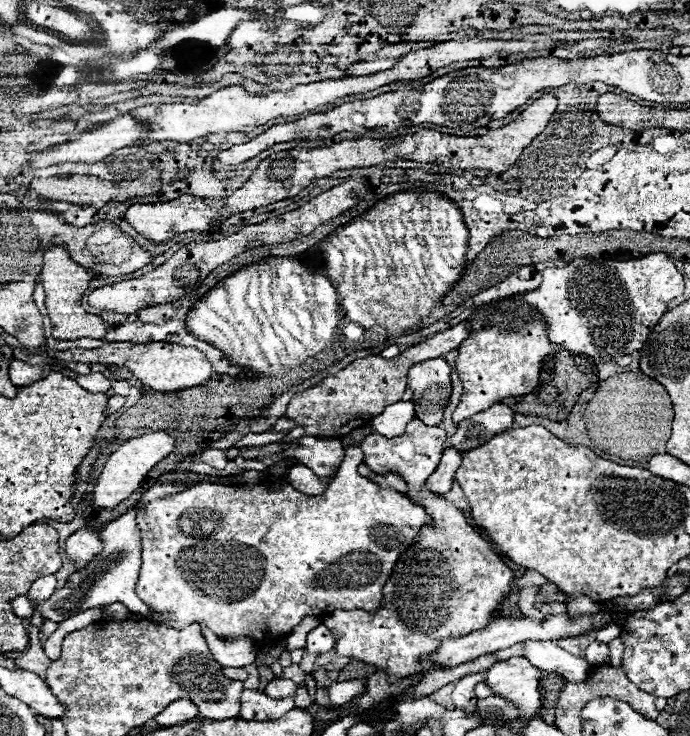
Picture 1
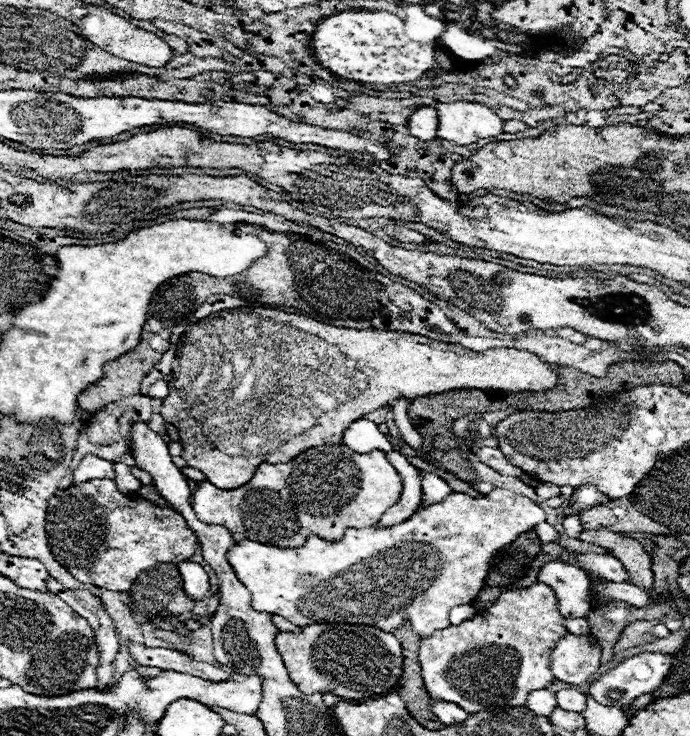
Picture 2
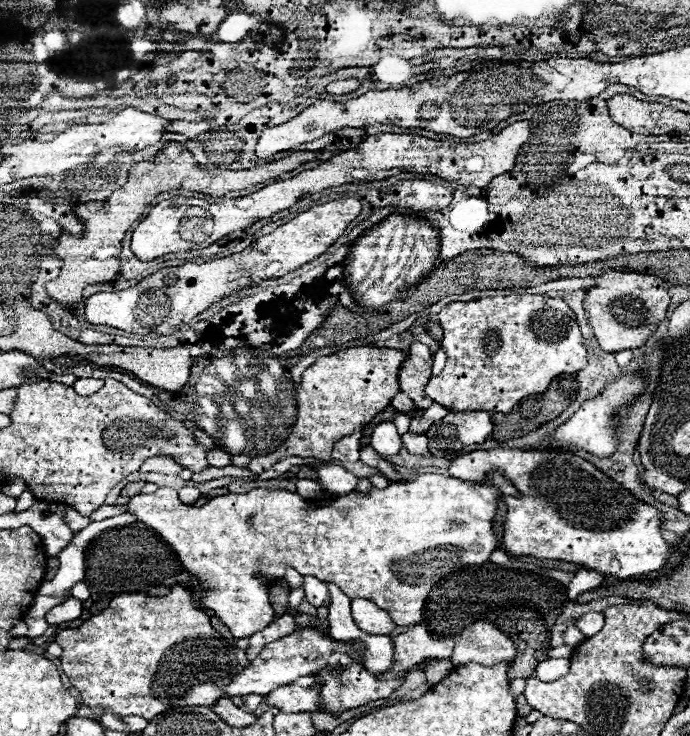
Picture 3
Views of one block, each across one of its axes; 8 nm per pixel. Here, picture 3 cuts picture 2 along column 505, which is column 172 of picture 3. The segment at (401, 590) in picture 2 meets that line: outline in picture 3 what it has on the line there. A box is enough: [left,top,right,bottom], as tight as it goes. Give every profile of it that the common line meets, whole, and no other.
[126,474,518,638]

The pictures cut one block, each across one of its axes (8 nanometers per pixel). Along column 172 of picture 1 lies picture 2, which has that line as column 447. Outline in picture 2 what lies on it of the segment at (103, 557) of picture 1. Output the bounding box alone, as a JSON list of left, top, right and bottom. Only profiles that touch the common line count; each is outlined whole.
[422,472,452,506]

